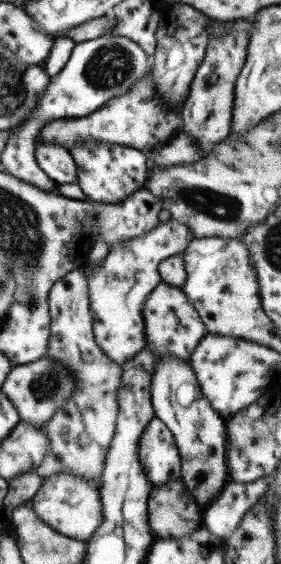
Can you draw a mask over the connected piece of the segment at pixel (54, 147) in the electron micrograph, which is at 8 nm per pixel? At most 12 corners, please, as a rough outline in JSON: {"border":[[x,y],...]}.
{"border":[[38,142],[38,167],[57,185],[78,181],[78,165],[58,142]]}

